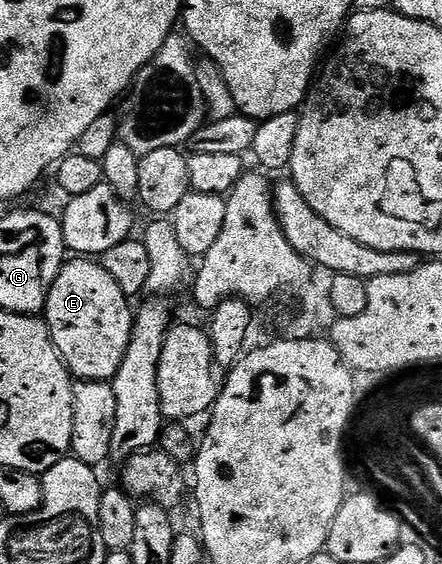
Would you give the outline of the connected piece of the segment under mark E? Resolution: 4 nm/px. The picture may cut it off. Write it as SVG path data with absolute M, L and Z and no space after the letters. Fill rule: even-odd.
M69 259L64 267L61 268L58 278L54 278L54 286L50 286L50 294L48 295L48 301L44 307L42 316L48 325L54 346L60 351L60 356L64 360L64 365L76 380L107 380L111 382L116 377L118 374L118 366L122 366L122 358L126 358L126 346L130 346L134 308L131 308L128 304L131 304L129 296L118 286L118 282L114 282L114 278L110 278L110 274L105 270L103 263L97 262L95 259Z

